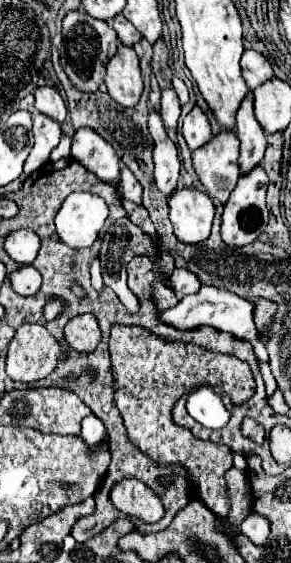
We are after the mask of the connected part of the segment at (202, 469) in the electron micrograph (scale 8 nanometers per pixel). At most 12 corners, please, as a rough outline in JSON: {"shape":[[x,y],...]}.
{"shape":[[141,327],[109,339],[115,405],[131,443],[187,467],[201,503],[227,517],[229,447],[175,425],[201,383],[235,405],[249,365]]}

